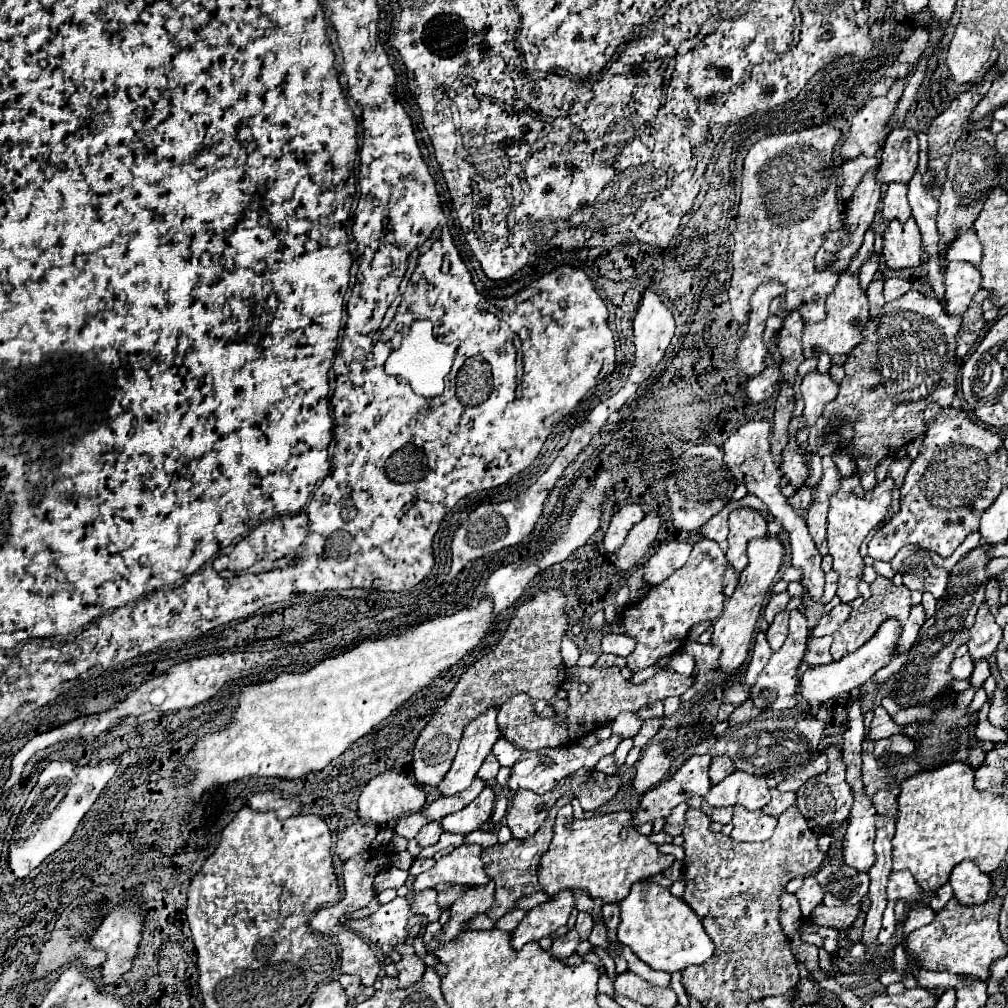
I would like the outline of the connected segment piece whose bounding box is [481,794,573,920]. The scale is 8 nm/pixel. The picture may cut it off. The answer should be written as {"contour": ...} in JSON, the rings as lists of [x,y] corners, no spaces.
{"contour":[[[565,794],[549,812],[545,824],[535,832],[535,836],[531,840],[509,840],[507,844],[495,844],[495,846],[489,846],[489,848],[483,848],[483,854],[481,854],[481,860],[483,860],[483,866],[485,866],[485,872],[491,880],[495,880],[495,902],[493,906],[487,910],[487,916],[491,920],[497,920],[501,918],[503,914],[511,912],[513,910],[513,904],[517,898],[525,896],[525,894],[533,894],[539,890],[539,884],[537,884],[537,874],[535,874],[535,868],[537,868],[537,862],[539,862],[539,856],[543,852],[547,852],[549,848],[549,842],[553,838],[553,822],[555,822],[555,812],[571,802],[571,794]]]}

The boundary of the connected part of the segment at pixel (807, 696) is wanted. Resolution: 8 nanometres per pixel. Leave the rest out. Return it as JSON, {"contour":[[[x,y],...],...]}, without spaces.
{"contour":[[[885,620],[881,624],[881,628],[877,630],[877,634],[867,644],[863,644],[857,652],[845,656],[839,662],[831,662],[831,664],[807,668],[801,674],[801,678],[799,678],[799,694],[809,704],[809,714],[807,716],[815,716],[817,710],[819,710],[819,706],[823,702],[833,700],[833,698],[839,698],[839,694],[845,694],[849,690],[855,690],[855,688],[863,686],[877,670],[881,670],[883,666],[887,666],[891,662],[891,658],[893,658],[895,648],[897,648],[899,634],[901,634],[901,628],[897,626],[897,622],[895,620]]]}

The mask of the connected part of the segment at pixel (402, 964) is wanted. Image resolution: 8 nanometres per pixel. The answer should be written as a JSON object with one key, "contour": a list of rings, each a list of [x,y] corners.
{"contour":[[[405,954],[397,964],[397,980],[399,980],[399,988],[407,988],[411,984],[415,984],[423,972],[425,972],[425,962],[415,956],[415,954]]]}

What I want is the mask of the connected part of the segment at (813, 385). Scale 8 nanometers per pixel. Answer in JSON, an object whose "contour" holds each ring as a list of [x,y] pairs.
{"contour":[[[811,372],[801,382],[801,396],[805,402],[801,418],[805,420],[805,428],[797,432],[797,444],[803,444],[809,437],[809,426],[813,426],[823,412],[823,406],[837,396],[837,384],[829,374]]]}

